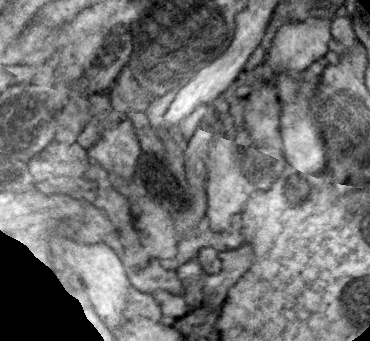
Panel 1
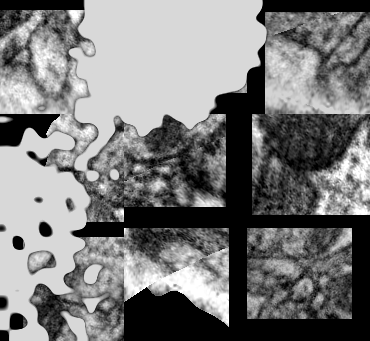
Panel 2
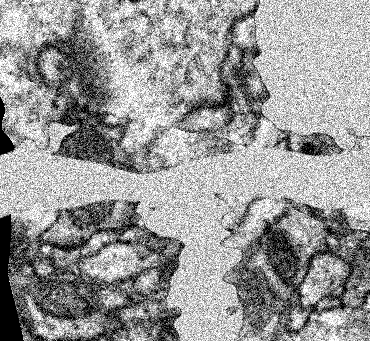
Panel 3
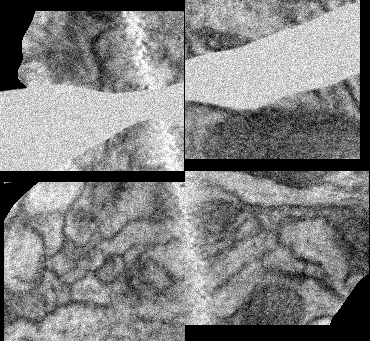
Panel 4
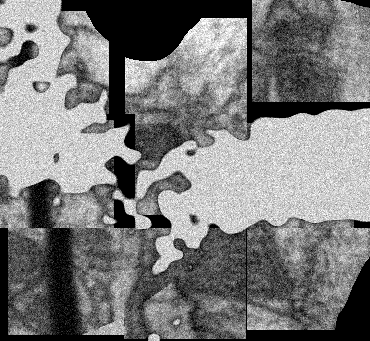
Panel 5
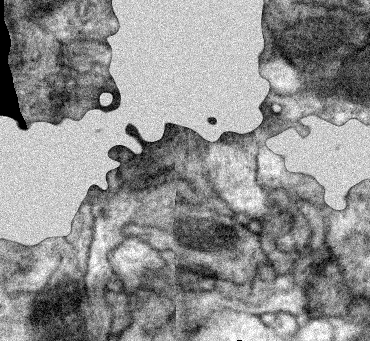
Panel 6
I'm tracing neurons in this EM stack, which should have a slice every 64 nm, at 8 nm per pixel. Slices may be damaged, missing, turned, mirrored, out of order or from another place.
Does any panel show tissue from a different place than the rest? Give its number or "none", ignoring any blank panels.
none

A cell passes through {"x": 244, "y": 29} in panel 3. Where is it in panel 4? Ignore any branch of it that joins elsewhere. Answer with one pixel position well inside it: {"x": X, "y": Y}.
{"x": 88, "y": 288}

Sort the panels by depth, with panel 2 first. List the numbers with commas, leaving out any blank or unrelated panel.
2, 6, 5, 1, 4, 3

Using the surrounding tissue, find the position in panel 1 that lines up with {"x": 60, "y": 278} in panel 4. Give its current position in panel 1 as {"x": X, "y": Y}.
{"x": 189, "y": 313}

